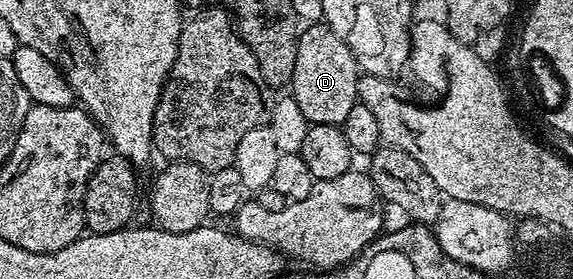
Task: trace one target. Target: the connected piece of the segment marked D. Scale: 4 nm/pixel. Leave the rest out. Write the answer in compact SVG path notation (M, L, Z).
M324 21L308 25L298 40L297 64L293 64L289 97L301 108L301 116L305 116L307 123L342 127L345 116L349 116L359 102L361 71L353 52Z

